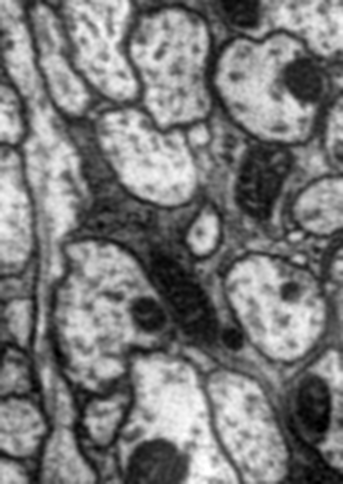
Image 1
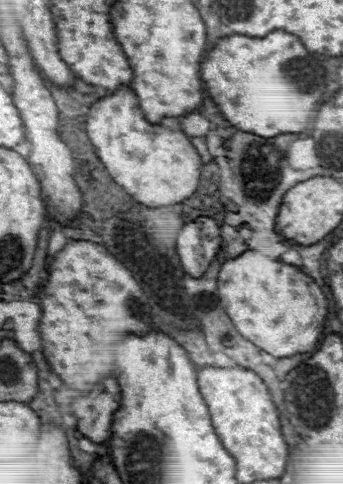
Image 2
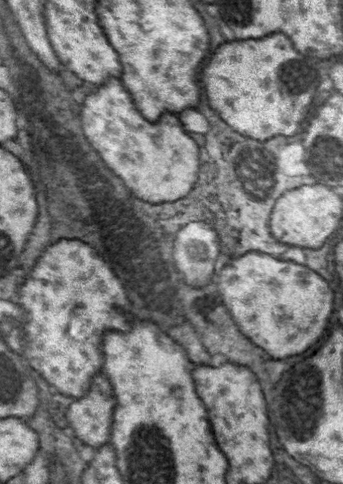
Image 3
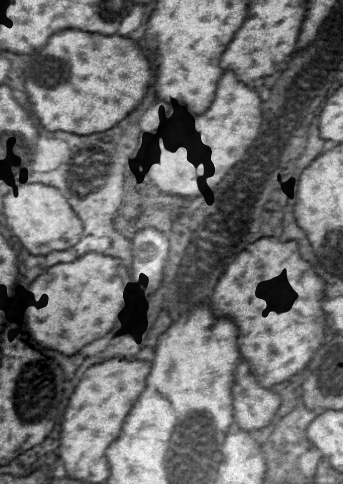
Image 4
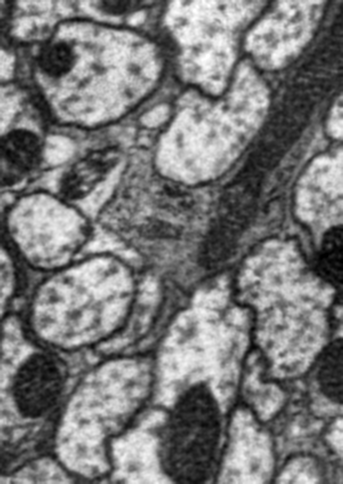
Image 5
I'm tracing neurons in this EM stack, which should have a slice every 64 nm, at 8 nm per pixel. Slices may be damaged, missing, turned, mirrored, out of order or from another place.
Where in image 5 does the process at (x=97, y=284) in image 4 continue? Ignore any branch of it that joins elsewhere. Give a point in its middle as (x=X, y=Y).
(x=84, y=303)

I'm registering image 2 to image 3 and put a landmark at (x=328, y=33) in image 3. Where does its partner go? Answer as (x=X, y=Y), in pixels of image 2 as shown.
(x=332, y=30)

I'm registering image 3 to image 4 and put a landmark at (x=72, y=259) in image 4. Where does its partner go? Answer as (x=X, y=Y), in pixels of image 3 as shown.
(x=276, y=257)

